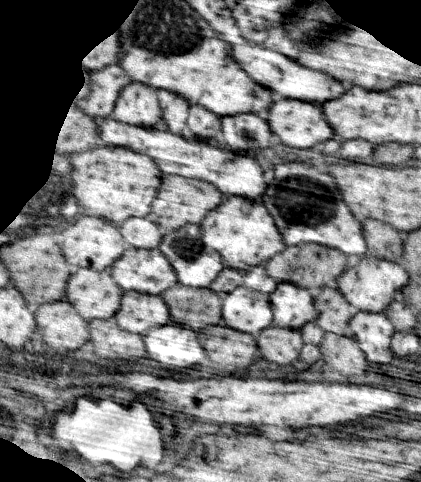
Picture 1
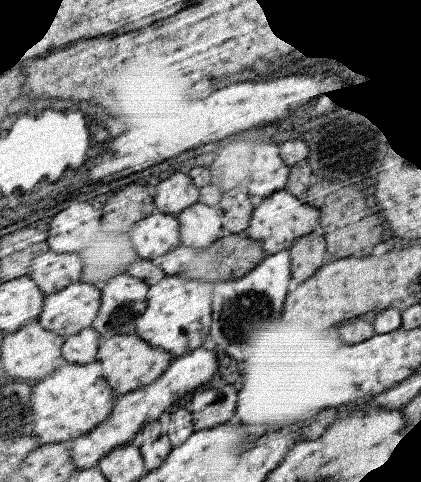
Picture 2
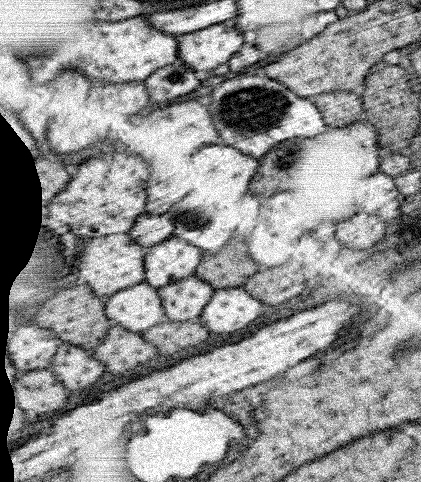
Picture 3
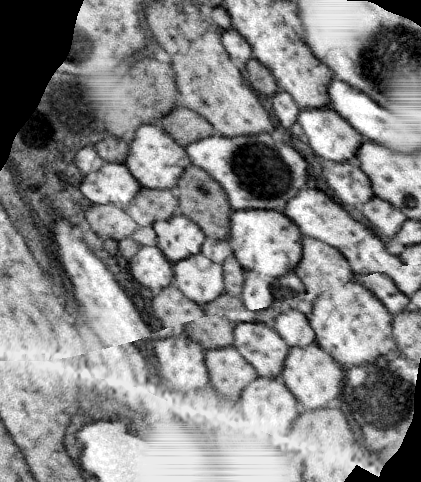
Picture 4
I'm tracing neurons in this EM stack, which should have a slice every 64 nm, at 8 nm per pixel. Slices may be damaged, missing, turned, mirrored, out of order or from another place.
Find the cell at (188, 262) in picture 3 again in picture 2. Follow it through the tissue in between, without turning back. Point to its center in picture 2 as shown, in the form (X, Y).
(73, 308)

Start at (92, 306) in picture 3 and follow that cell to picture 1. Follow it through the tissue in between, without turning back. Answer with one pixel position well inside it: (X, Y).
(38, 269)

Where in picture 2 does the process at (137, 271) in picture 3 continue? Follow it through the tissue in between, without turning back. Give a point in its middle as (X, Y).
(31, 351)

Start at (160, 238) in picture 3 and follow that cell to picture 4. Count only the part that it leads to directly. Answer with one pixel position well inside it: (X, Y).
(291, 325)

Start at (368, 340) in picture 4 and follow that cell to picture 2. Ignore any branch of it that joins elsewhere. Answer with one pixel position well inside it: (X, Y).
(66, 402)

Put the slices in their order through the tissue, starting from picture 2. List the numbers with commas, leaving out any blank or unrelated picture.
2, 1, 4, 3

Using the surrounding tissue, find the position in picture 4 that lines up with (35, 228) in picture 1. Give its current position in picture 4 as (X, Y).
(358, 423)

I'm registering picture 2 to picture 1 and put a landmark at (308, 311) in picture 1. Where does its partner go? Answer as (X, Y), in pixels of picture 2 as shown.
(218, 213)

